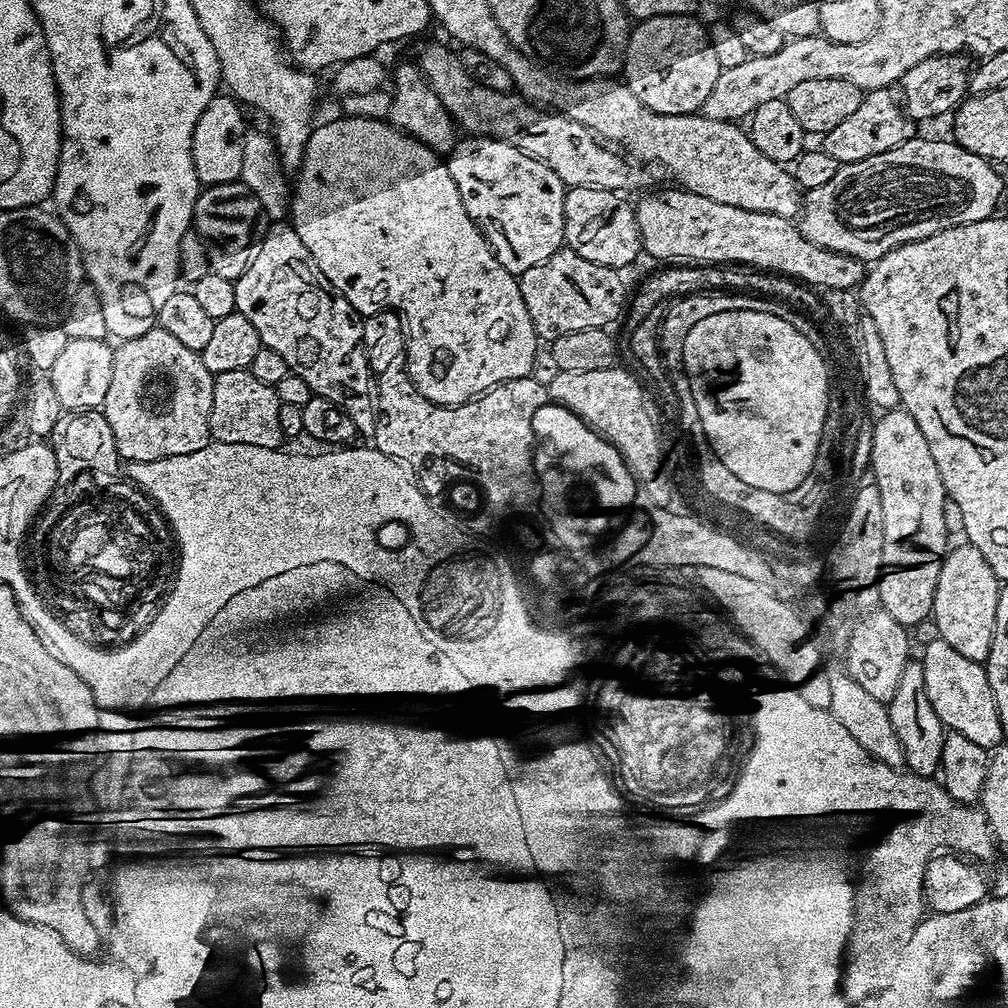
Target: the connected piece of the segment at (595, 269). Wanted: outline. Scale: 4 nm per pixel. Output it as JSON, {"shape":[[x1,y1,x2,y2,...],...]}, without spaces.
{"shape":[[561,246,546,262,538,262,538,266,530,266,530,270,519,273,522,302,526,302,526,314,530,314,530,322,534,326,537,337,541,341,551,342,562,334,571,334,573,330,590,330,591,328,608,328,616,319,626,312,626,292,624,296,624,280,615,268,598,266,598,262,590,262,582,258,573,248]]}

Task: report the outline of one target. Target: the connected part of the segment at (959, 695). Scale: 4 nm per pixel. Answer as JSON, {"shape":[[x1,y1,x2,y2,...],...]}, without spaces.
{"shape":[[935,640,923,645,924,657,919,657,923,677,926,678,926,698,934,706,934,714,949,732,957,732,982,748,988,748,988,716,999,721,998,702,994,702,994,690,990,690,988,669,981,661,965,658,945,640]]}

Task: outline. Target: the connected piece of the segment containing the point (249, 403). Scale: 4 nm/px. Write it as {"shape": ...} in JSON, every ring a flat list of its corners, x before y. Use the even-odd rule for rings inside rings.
{"shape":[[248,369,226,370,215,373,210,402,210,434,218,444,241,444,280,448,285,443,282,426,278,426,278,410,281,402,275,388,258,382]]}

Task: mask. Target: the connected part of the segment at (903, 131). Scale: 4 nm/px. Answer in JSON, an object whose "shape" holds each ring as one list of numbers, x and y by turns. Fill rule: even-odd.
{"shape":[[887,88,867,93,854,114,833,130,823,133,821,149,841,164,853,164,863,158,873,157,874,154,885,153,886,150,913,139,917,135,917,125,904,114,899,99,892,94,893,91]]}

